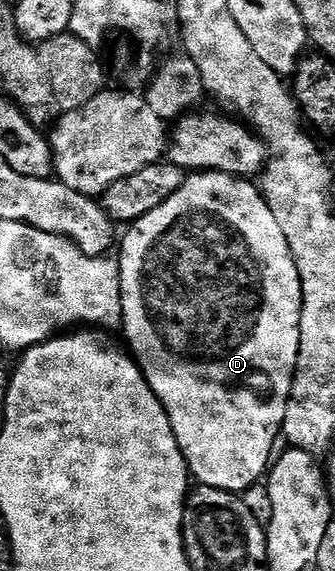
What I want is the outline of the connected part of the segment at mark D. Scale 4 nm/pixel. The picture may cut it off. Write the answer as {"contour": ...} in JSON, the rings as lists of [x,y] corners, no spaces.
{"contour":[[[213,170],[189,173],[182,188],[178,188],[178,192],[174,192],[166,204],[154,208],[154,212],[146,212],[146,216],[131,223],[125,230],[128,231],[124,234],[118,261],[124,313],[122,331],[128,337],[127,349],[140,365],[144,379],[158,396],[162,408],[166,408],[180,451],[188,461],[189,475],[201,486],[233,492],[248,490],[265,477],[273,461],[272,449],[276,446],[276,437],[279,439],[284,429],[286,404],[292,391],[292,378],[296,375],[296,361],[300,351],[302,284],[296,261],[290,252],[290,244],[286,244],[286,236],[282,236],[282,228],[278,220],[274,220],[274,212],[270,212],[268,201],[264,199],[261,187],[255,181]]]}

